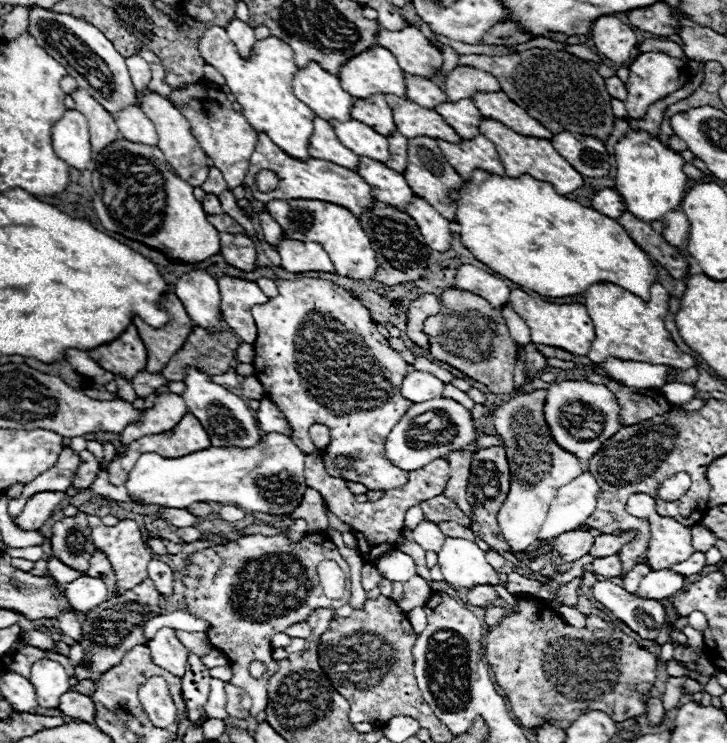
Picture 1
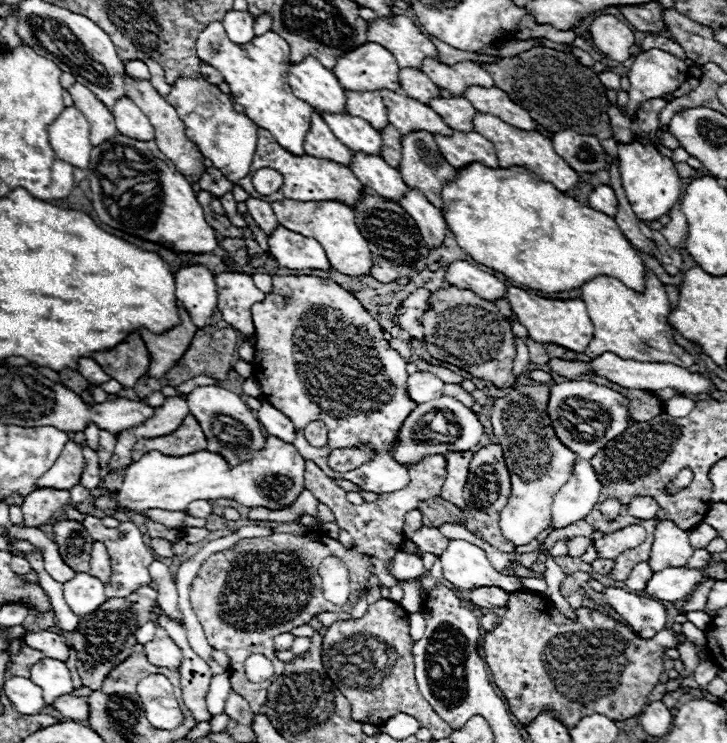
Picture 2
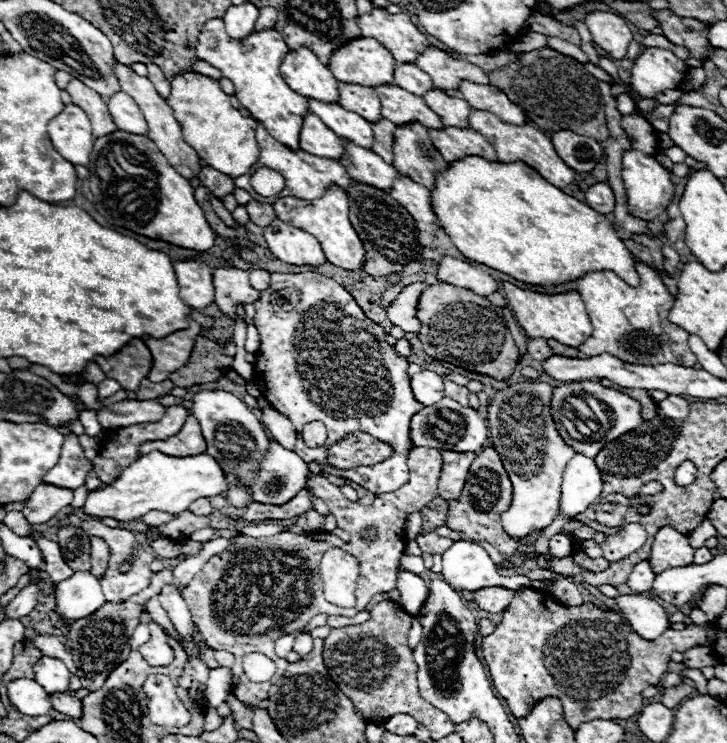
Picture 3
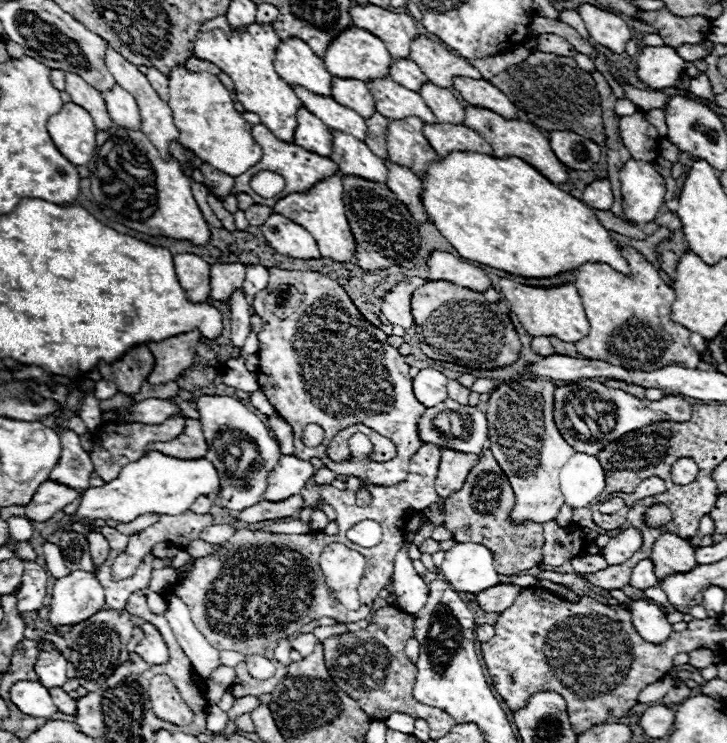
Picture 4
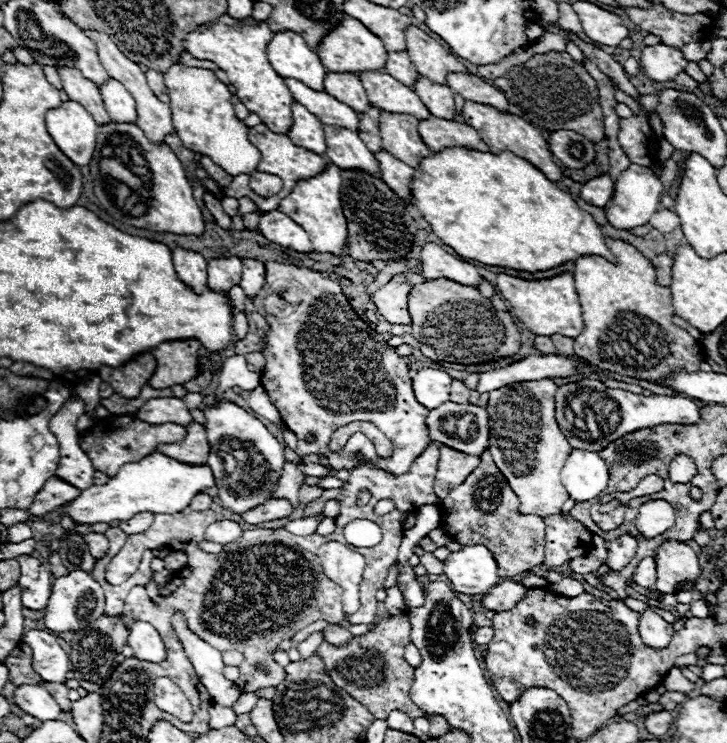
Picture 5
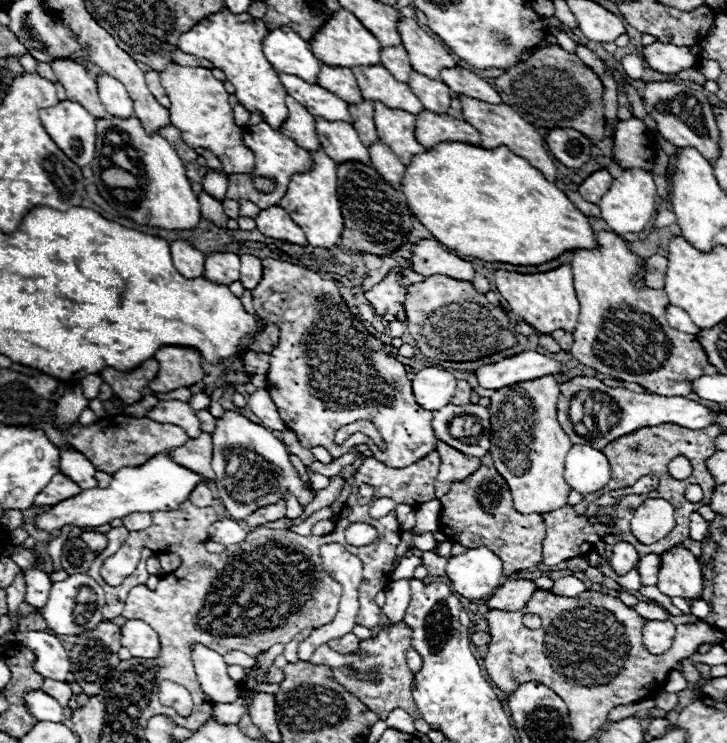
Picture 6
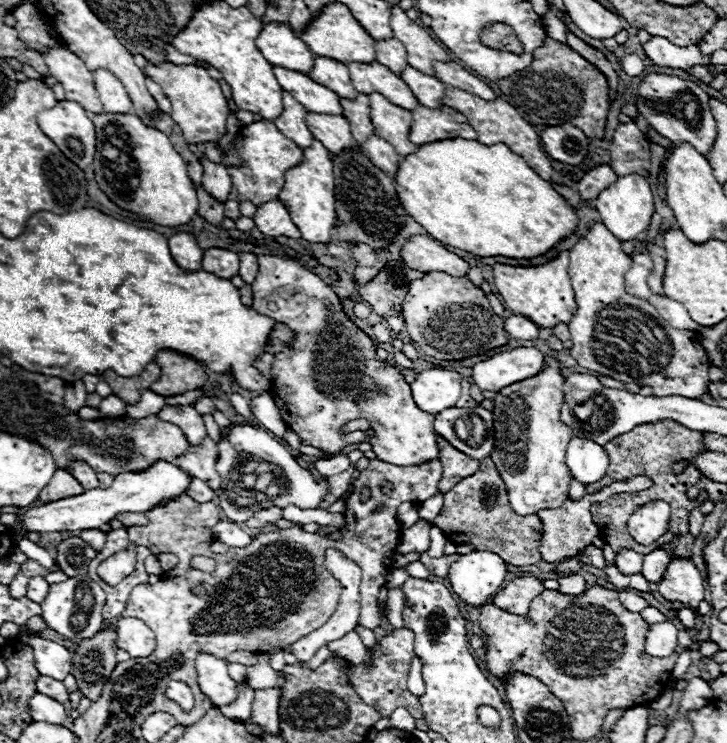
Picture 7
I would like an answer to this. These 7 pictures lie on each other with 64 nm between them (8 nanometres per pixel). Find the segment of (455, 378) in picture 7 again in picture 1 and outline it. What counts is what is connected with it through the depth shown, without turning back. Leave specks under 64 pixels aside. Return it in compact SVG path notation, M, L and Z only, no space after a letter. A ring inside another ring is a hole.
M410 372L402 382L402 396L412 402L426 402L442 396L444 382L428 372Z

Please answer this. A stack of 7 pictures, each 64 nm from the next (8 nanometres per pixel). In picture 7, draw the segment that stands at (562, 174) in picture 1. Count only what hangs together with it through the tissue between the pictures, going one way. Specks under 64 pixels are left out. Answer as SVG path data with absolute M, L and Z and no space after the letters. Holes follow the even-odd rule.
M448 86L444 96L442 96L442 106L444 108L452 108L452 110L458 110L462 112L466 118L468 118L468 124L472 124L472 128L476 128L476 134L478 134L478 142L480 144L506 144L512 152L516 152L518 156L522 156L528 166L540 174L544 180L550 182L552 178L552 164L550 164L550 156L546 154L546 150L540 146L540 136L536 134L534 126L530 122L526 122L508 102L496 98L496 100L482 100L478 96L472 96L464 90L458 90L458 88L452 88Z

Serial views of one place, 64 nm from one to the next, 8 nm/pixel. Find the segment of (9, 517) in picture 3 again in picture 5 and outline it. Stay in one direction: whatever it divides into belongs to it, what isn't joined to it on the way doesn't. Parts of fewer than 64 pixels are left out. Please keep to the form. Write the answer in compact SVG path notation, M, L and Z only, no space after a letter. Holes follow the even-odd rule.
M18 522L8 528L8 542L22 542L28 538L32 538L32 530L24 522Z

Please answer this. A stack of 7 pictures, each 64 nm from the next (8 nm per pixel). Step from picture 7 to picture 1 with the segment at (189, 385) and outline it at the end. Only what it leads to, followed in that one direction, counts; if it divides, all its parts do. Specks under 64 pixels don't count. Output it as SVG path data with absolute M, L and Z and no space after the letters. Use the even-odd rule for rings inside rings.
M172 292L164 296L162 306L170 314L170 322L164 328L156 330L156 328L150 328L148 324L144 324L140 318L134 320L134 326L138 328L138 334L148 348L146 370L152 374L158 374L158 372L162 372L164 366L168 366L170 358L186 344L186 340L194 328L194 322L190 320L182 302Z

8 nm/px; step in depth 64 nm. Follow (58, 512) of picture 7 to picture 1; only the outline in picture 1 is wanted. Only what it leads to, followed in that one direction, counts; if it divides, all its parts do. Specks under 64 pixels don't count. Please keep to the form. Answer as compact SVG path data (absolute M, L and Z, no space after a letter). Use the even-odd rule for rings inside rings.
M270 432L264 434L260 444L250 450L208 448L184 458L162 458L148 452L134 464L124 486L132 498L164 508L188 508L194 502L214 500L220 504L234 504L244 512L288 514L300 504L300 490L306 490L304 458L306 456L294 446L288 436ZM262 488L296 488L296 492L288 498L288 502L276 504L262 494Z

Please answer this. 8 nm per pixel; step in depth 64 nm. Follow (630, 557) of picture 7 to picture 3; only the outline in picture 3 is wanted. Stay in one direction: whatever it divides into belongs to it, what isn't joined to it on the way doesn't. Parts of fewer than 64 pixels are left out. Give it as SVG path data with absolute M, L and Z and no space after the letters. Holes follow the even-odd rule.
M626 524L618 534L612 534L606 538L602 548L602 556L608 562L622 560L624 556L630 556L646 542L646 530L640 524Z

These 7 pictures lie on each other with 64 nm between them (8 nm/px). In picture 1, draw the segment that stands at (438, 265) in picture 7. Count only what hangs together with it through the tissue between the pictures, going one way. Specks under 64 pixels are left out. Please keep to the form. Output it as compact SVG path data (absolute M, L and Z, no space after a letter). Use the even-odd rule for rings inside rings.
M462 264L456 272L456 288L474 292L488 300L494 308L500 308L502 304L508 302L510 288L504 284L502 278L488 274L472 264Z

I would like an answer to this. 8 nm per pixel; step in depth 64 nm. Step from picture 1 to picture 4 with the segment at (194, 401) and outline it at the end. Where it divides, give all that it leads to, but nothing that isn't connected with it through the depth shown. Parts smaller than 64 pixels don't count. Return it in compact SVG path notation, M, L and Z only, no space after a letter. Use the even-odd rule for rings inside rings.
M200 396L198 412L204 430L204 438L208 440L206 458L220 472L220 500L228 510L242 512L252 504L262 500L266 490L268 472L272 472L274 464L280 460L280 444L272 436L270 428L262 424L262 420L252 414L242 402L230 396Z

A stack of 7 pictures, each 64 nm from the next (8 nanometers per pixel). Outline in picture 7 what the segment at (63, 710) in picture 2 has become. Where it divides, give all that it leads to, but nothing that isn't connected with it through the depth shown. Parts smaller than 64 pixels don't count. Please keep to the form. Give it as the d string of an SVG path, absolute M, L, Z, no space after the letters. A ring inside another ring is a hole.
M40 676L40 678L36 680L36 690L38 690L40 694L52 696L54 700L60 700L62 704L68 702L68 692L66 692L66 688L64 688L64 684L62 684L60 680L52 680L52 678L48 678L48 676Z

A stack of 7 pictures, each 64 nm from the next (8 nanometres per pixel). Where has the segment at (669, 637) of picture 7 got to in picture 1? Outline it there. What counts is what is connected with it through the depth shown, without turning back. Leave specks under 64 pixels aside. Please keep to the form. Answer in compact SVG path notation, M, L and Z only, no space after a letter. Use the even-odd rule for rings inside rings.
M608 580L596 582L592 592L598 602L602 602L608 610L612 610L640 638L656 640L660 636L660 630L666 624L666 612L658 600L640 598Z

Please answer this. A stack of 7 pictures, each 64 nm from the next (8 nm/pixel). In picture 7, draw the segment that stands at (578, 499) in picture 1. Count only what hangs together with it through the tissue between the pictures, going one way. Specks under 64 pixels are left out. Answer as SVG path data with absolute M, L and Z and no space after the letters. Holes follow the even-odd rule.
M572 438L566 452L566 464L576 480L590 484L604 476L608 468L608 452L588 438Z

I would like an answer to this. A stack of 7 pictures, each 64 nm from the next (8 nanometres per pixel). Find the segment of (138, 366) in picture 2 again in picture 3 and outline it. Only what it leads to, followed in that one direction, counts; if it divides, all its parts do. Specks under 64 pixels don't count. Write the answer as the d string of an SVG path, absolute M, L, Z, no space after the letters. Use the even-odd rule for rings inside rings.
M136 338L110 358L96 356L94 362L102 368L106 378L116 380L122 386L122 390L136 392L140 380L146 378L148 370L152 368L152 354L148 352L146 344Z

